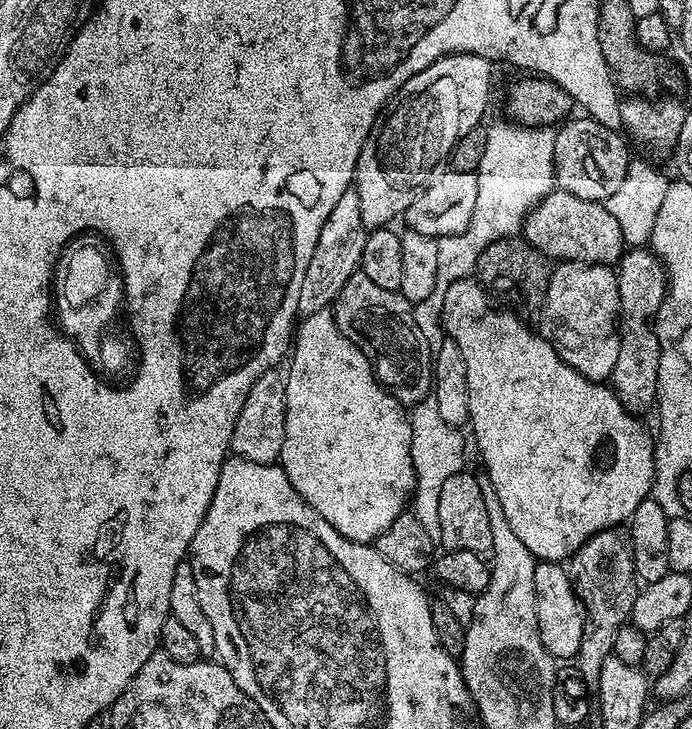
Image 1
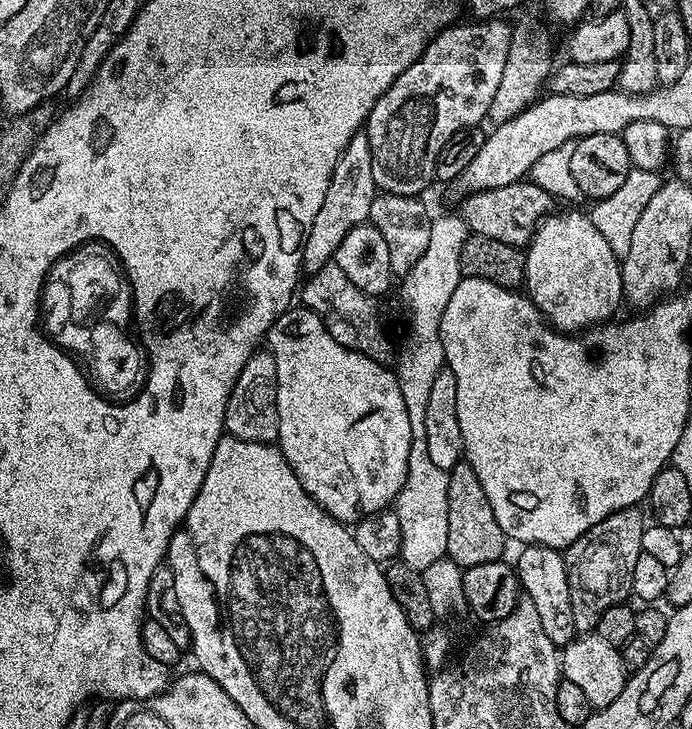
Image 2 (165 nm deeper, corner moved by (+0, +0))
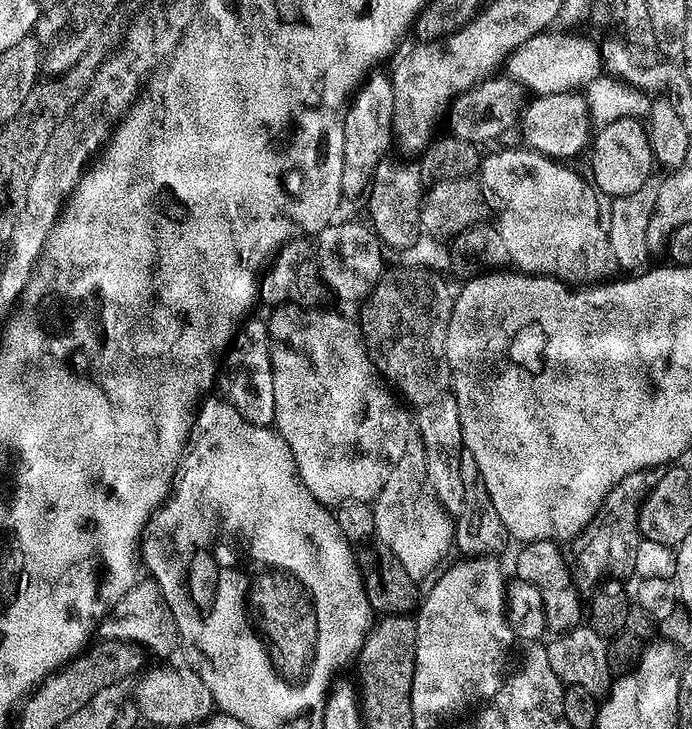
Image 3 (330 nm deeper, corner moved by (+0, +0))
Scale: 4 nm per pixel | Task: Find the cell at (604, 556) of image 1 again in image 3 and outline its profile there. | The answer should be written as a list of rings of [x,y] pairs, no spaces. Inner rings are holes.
[[[644,468],[618,482],[618,486],[614,486],[614,490],[606,494],[602,506],[598,506],[594,518],[590,518],[588,525],[572,537],[566,548],[568,569],[572,581],[581,593],[588,594],[599,589],[603,580],[624,580],[633,575],[634,554],[638,554],[642,539],[640,508],[650,490],[654,490],[654,486],[660,481],[660,474],[661,469]]]

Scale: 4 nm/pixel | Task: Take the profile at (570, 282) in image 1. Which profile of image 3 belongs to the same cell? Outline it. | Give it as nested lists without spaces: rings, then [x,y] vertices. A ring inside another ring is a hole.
[[[519,147],[500,148],[489,156],[485,155],[478,169],[478,180],[483,191],[500,203],[498,227],[506,242],[509,261],[525,274],[552,276],[569,286],[591,286],[607,281],[617,265],[611,254],[602,212],[600,216],[600,208],[596,205],[598,196],[593,185],[585,177],[584,181],[574,169],[568,168],[572,166],[567,163],[542,156],[527,147]]]

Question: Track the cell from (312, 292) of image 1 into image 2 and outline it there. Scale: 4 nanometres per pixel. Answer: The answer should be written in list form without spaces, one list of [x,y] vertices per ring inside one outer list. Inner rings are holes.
[[[357,134],[350,138],[350,142],[338,158],[338,166],[334,166],[330,186],[326,186],[326,198],[322,198],[322,207],[319,208],[314,222],[308,227],[307,236],[304,237],[302,268],[305,273],[320,272],[322,266],[333,263],[338,246],[342,246],[342,238],[346,238],[346,234],[350,234],[354,226],[368,220],[370,206],[377,194],[370,142],[367,135]]]

